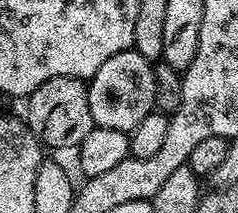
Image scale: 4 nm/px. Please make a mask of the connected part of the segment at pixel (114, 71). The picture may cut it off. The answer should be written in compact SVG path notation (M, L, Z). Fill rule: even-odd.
M133 48L110 55L110 59L98 67L87 86L93 126L101 125L129 134L156 109L156 71L153 62L138 55Z

